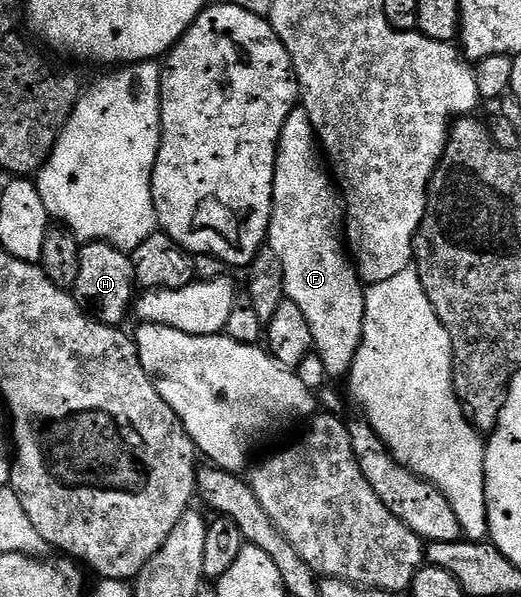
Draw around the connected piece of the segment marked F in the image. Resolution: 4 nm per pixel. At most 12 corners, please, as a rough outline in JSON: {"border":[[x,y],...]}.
{"border":[[311,116],[277,145],[267,244],[330,379],[363,336],[345,203]]}

